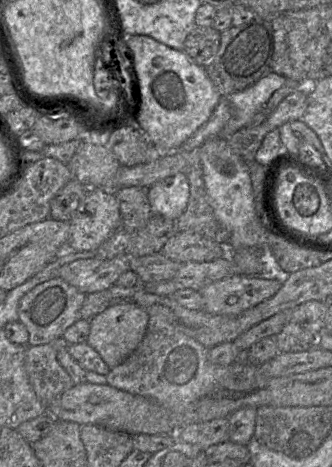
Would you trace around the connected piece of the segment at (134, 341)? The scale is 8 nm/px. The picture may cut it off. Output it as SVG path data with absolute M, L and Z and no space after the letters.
M114 302L92 317L87 344L99 353L110 369L122 363L140 344L147 329L148 313L134 302Z

